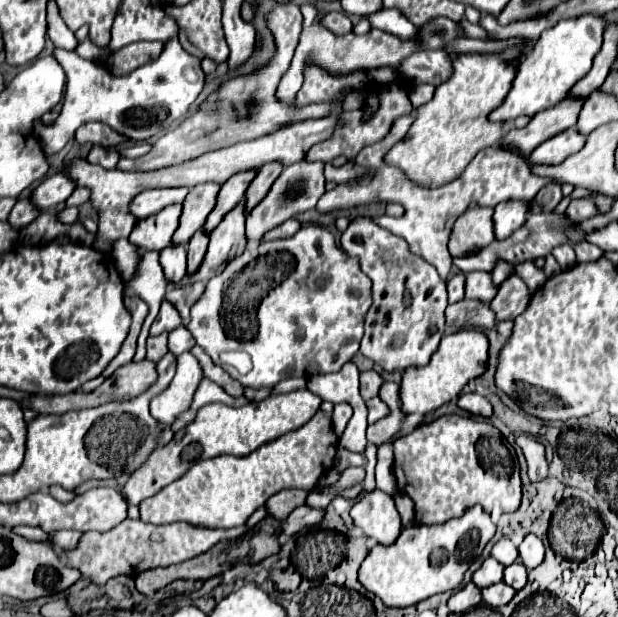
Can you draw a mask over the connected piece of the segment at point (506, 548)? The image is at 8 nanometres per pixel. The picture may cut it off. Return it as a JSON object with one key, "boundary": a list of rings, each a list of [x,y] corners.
{"boundary":[[[499,539],[495,545],[493,545],[493,549],[491,549],[491,557],[493,559],[497,559],[499,563],[503,563],[503,565],[511,565],[515,559],[517,559],[518,550],[517,547],[509,541],[509,539]]]}

